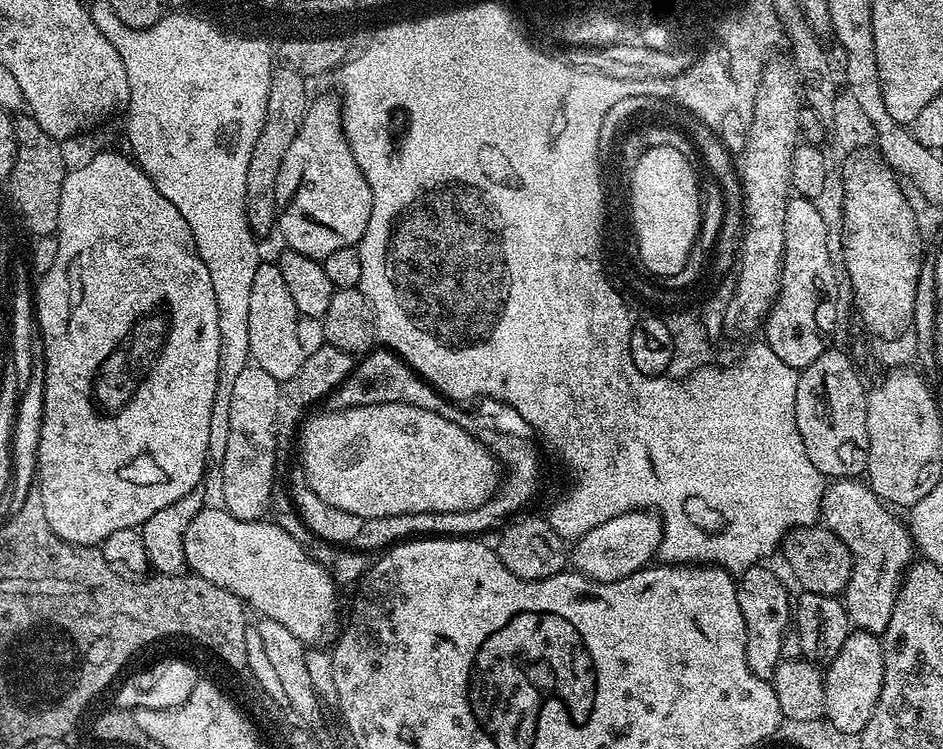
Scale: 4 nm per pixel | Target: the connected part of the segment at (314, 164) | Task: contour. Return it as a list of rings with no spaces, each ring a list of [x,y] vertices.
[[[320,96],[317,100],[315,97],[309,103],[302,118],[302,126],[298,126],[298,134],[294,134],[294,142],[290,142],[286,158],[282,158],[276,183],[276,224],[278,232],[280,228],[285,242],[288,243],[285,245],[293,252],[306,254],[321,262],[334,254],[334,250],[356,248],[359,245],[370,222],[372,209],[370,186],[362,170],[358,170],[358,162],[354,162],[354,154],[344,133],[341,101],[333,96]]]

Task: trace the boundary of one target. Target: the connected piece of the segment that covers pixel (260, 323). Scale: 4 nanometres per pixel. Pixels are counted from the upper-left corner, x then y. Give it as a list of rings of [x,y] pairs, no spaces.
[[[260,263],[258,270],[254,270],[254,283],[250,289],[251,363],[266,370],[266,374],[275,380],[283,382],[294,378],[306,355],[306,347],[300,341],[300,323],[302,317],[294,306],[294,298],[290,298],[290,289],[282,279],[279,263]]]

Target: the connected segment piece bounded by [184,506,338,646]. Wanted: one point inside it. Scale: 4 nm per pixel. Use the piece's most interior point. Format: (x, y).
(256, 560)

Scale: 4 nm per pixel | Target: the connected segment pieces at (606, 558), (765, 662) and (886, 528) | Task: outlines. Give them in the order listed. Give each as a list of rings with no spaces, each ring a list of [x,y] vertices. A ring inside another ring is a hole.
[[[651,510],[620,514],[618,518],[610,518],[610,522],[602,522],[602,526],[594,526],[594,530],[582,534],[571,545],[571,567],[591,580],[618,582],[653,563],[659,553],[663,533],[659,515]]]
[[[768,566],[748,568],[739,573],[736,580],[738,606],[742,606],[742,618],[746,622],[746,662],[758,678],[771,681],[774,670],[779,666],[784,652],[784,635],[789,635],[790,621],[794,616],[794,604],[788,600],[784,584]]]
[[[836,478],[827,485],[824,493],[824,504],[820,508],[823,527],[837,535],[849,548],[852,555],[852,573],[848,585],[844,588],[842,599],[848,610],[848,619],[859,631],[883,634],[890,622],[890,614],[894,610],[896,596],[900,593],[900,581],[904,579],[914,560],[912,533],[903,519],[895,516],[884,501],[878,499],[874,490],[860,478]]]

